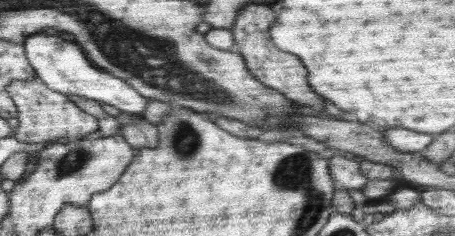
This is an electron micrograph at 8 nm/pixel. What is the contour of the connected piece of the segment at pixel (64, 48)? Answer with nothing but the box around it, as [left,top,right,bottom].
[25,33,147,116]

